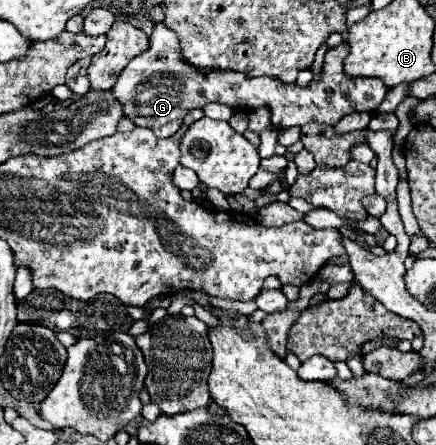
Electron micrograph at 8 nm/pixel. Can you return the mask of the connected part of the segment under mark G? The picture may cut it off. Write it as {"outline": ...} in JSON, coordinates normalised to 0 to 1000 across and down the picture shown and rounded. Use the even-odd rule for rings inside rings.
{"outline":[[[353,56],[339,110],[312,124],[284,160],[271,169],[266,191],[252,200],[275,227],[284,263],[294,263],[317,285],[339,285],[358,308],[394,308],[431,249],[468,240],[477,231],[514,231],[546,249],[583,249],[592,240],[619,240],[624,281],[633,290],[693,285],[711,272],[766,285],[789,258],[817,249],[862,254],[867,236],[881,227],[890,196],[872,178],[798,173],[784,155],[784,137],[798,124],[798,97],[757,110],[743,133],[743,160],[734,178],[720,178],[706,200],[683,191],[651,191],[647,182],[615,173],[569,178],[555,164],[450,164],[436,146],[413,137],[408,83],[376,56]],[[321,204],[326,204],[326,254],[321,254]]]}

